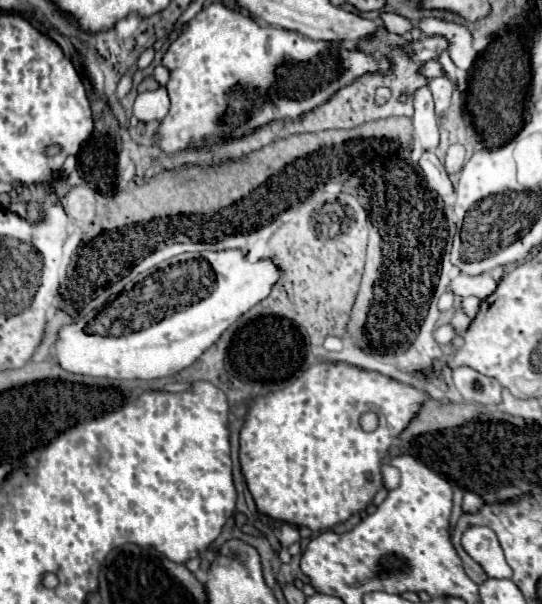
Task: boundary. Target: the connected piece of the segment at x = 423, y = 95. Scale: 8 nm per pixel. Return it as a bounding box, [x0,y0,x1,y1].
[411,86,440,162]

